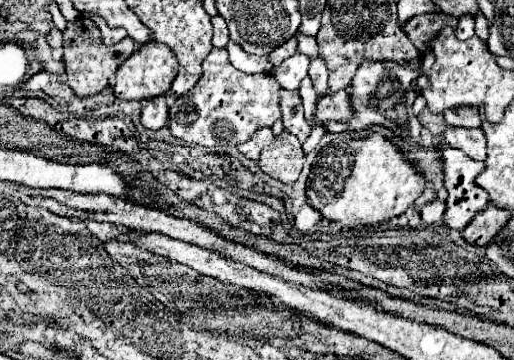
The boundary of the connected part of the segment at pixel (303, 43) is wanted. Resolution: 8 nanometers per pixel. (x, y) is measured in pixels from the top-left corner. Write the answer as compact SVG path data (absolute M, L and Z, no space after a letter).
M296 33L296 39L298 39L298 51L306 53L310 59L314 59L318 55L318 45L316 45L316 39L314 37L308 37L304 33Z

